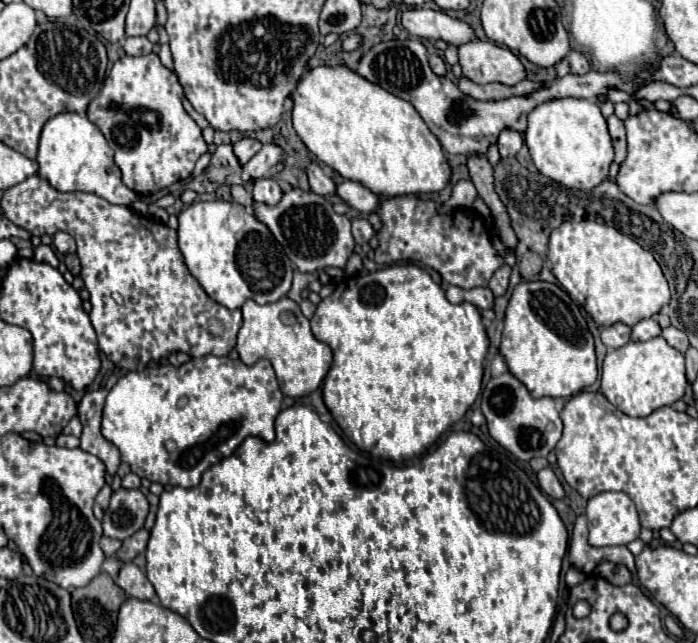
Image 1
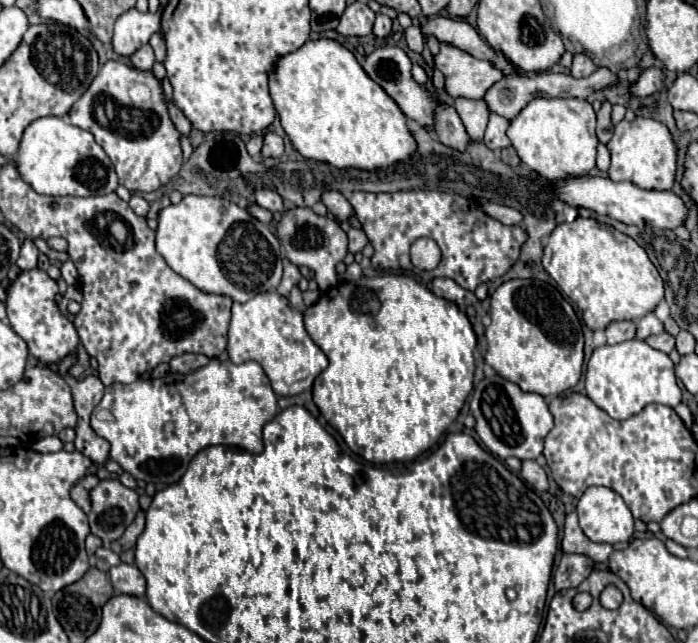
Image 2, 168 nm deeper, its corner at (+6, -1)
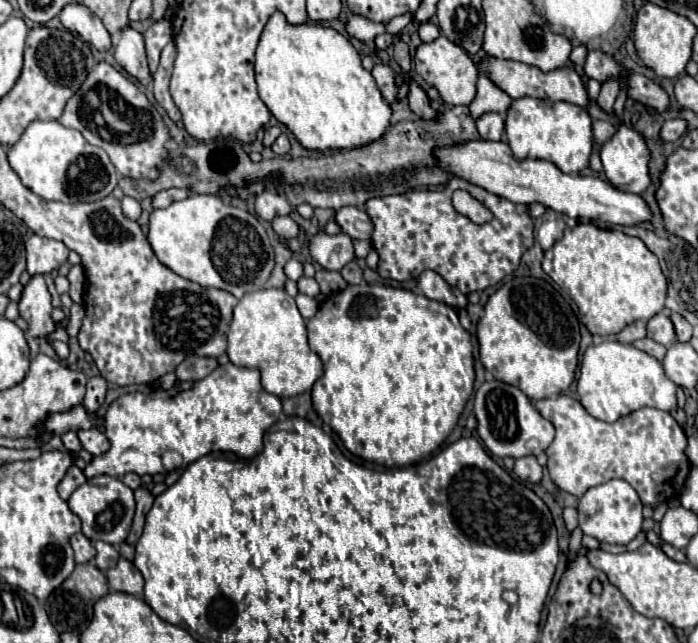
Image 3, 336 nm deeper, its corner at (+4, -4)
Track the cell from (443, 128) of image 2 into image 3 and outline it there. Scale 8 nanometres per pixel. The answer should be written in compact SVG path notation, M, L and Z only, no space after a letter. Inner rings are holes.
M407 79L409 83L409 93L407 93L407 99L409 99L409 107L415 115L419 117L433 117L433 107L429 105L429 99L425 95L425 91L413 81L413 79Z

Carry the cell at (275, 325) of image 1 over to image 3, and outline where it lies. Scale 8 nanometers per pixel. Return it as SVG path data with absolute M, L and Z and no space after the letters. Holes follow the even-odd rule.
M273 287L243 295L233 311L227 341L227 355L231 363L237 367L259 369L263 389L281 399L311 391L313 383L323 375L321 359L307 345L305 321L295 299L289 297L285 289Z

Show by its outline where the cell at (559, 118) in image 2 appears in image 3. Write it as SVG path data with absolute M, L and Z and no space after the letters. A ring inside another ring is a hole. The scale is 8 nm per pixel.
M521 97L513 99L505 117L507 145L515 159L545 159L563 173L579 173L589 167L591 155L591 117L583 107L567 101Z

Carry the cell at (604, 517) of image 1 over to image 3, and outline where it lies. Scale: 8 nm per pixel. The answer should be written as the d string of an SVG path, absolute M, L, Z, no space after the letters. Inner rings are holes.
M611 479L603 485L591 487L581 499L579 499L579 527L585 535L595 537L603 543L619 543L627 545L637 537L643 525L643 503L637 495L637 491L623 479Z

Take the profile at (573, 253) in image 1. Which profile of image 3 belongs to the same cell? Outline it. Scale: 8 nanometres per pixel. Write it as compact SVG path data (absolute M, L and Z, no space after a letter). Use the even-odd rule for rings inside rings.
M581 223L573 229L567 229L565 235L546 251L542 261L543 270L577 303L583 325L593 335L615 335L625 325L643 319L649 321L653 315L663 311L667 295L667 279L661 271L659 259L645 247L637 237L629 237L621 231L599 229L593 223Z

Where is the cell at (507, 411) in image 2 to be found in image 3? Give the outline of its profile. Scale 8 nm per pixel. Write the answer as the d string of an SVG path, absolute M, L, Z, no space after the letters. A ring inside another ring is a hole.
M485 381L475 393L475 417L479 421L477 431L483 439L485 447L497 457L525 457L525 455L539 455L545 451L553 437L553 425L537 413L529 397L521 393L521 389L513 385L505 385L503 381Z

